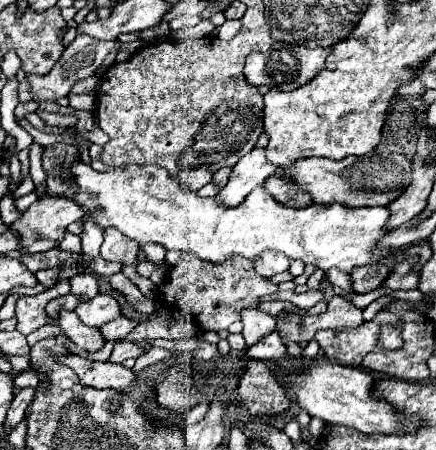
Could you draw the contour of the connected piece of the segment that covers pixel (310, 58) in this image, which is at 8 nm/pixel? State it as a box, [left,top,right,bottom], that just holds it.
[245,41,331,91]

